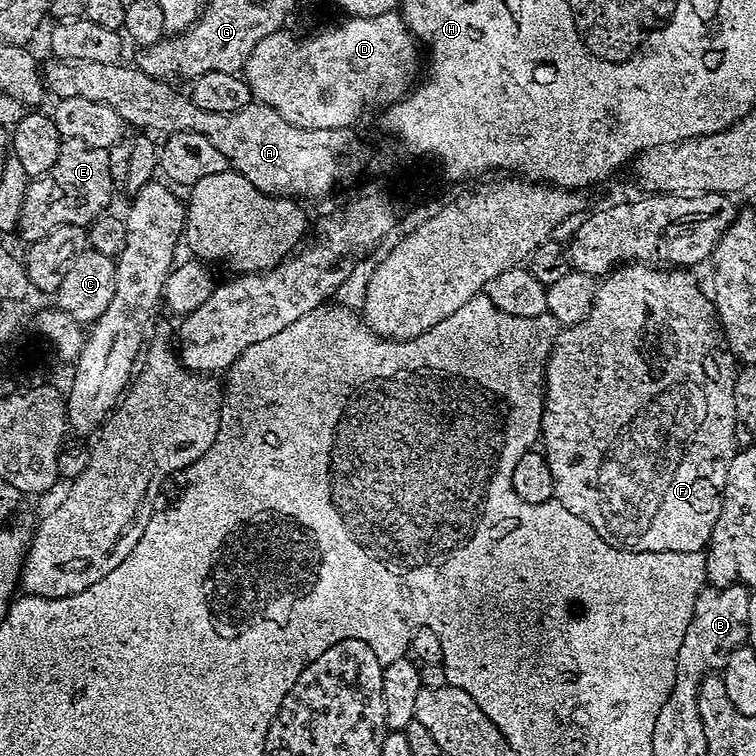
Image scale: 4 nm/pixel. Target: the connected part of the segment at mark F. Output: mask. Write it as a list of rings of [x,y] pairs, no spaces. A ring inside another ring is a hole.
[[[639,262],[622,264],[619,268],[613,268],[607,276],[603,277],[603,279],[597,283],[596,297],[592,303],[590,314],[586,314],[586,318],[582,322],[565,327],[563,331],[557,335],[556,342],[552,345],[552,353],[548,355],[548,362],[544,365],[544,417],[540,423],[540,431],[542,433],[542,451],[548,458],[550,474],[554,478],[554,490],[556,491],[554,498],[559,504],[566,506],[566,510],[570,510],[570,514],[578,514],[578,518],[586,521],[606,543],[615,548],[622,548],[625,552],[704,552],[708,547],[708,539],[712,536],[714,522],[718,522],[720,502],[724,490],[724,483],[726,482],[728,467],[730,466],[733,456],[735,456],[738,451],[738,443],[736,444],[738,425],[736,422],[736,407],[734,406],[734,382],[736,381],[738,371],[738,361],[736,357],[728,351],[728,341],[724,338],[720,321],[716,315],[716,309],[713,301],[710,299],[709,293],[707,291],[704,293],[703,290],[696,285],[695,278],[688,272],[691,271],[685,270],[680,266],[653,266]]]

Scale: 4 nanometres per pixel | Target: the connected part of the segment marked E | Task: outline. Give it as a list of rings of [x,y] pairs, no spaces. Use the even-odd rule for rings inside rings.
[[[64,140],[58,162],[54,162],[46,174],[35,177],[28,185],[19,231],[24,232],[25,241],[31,242],[42,235],[42,230],[63,224],[88,226],[109,211],[112,191],[114,185],[110,178],[108,149],[86,146],[86,142],[77,140]]]

